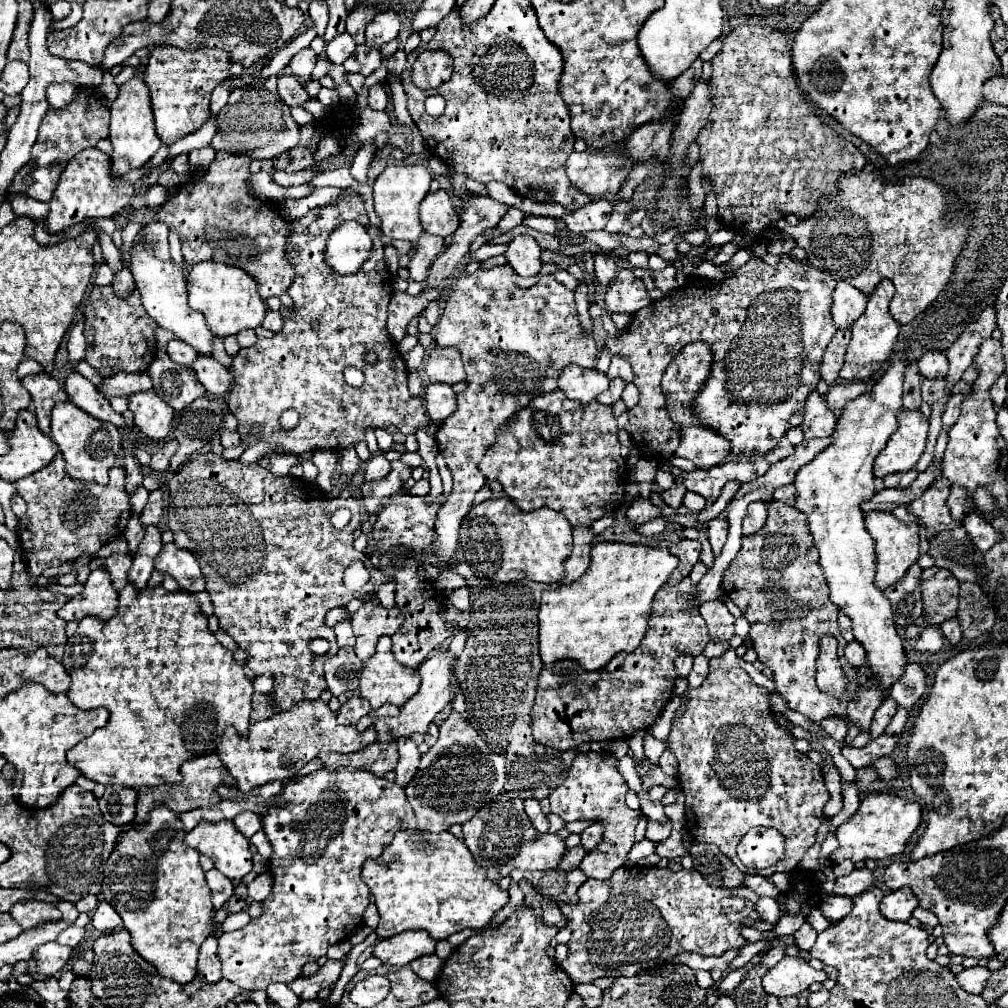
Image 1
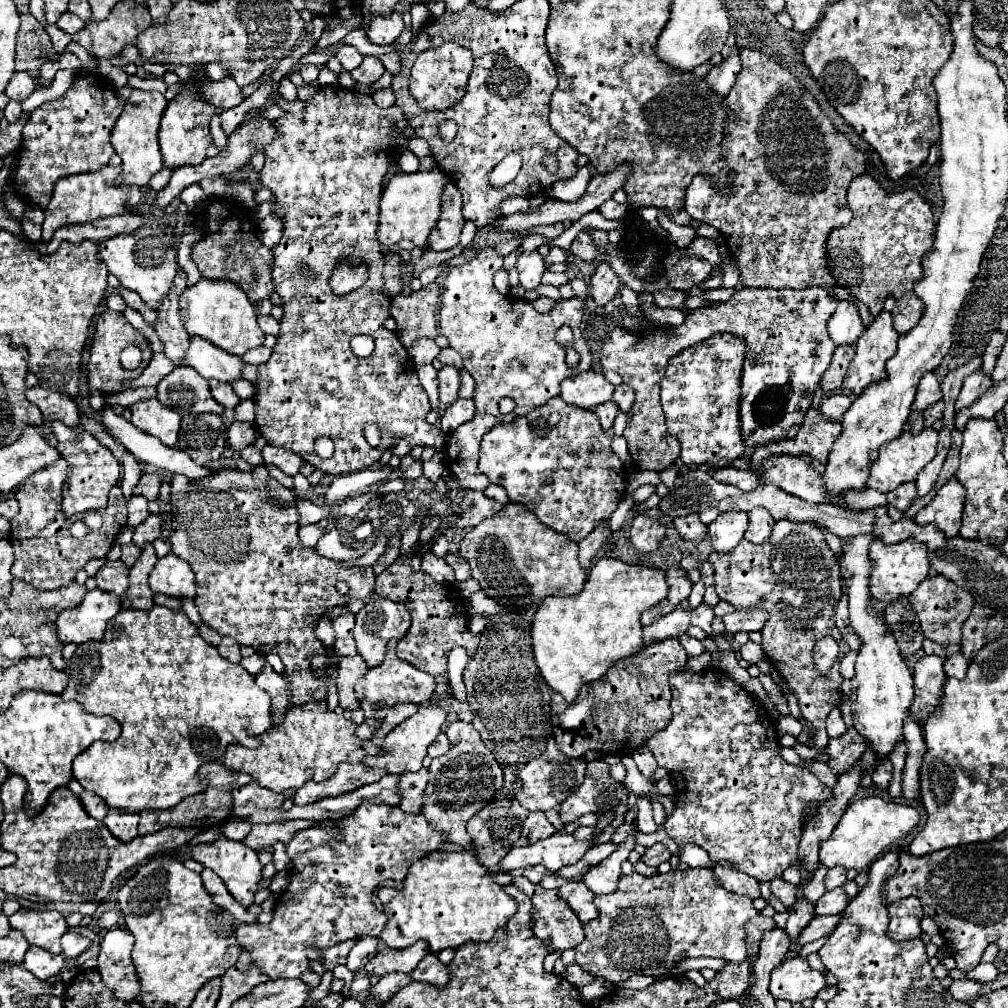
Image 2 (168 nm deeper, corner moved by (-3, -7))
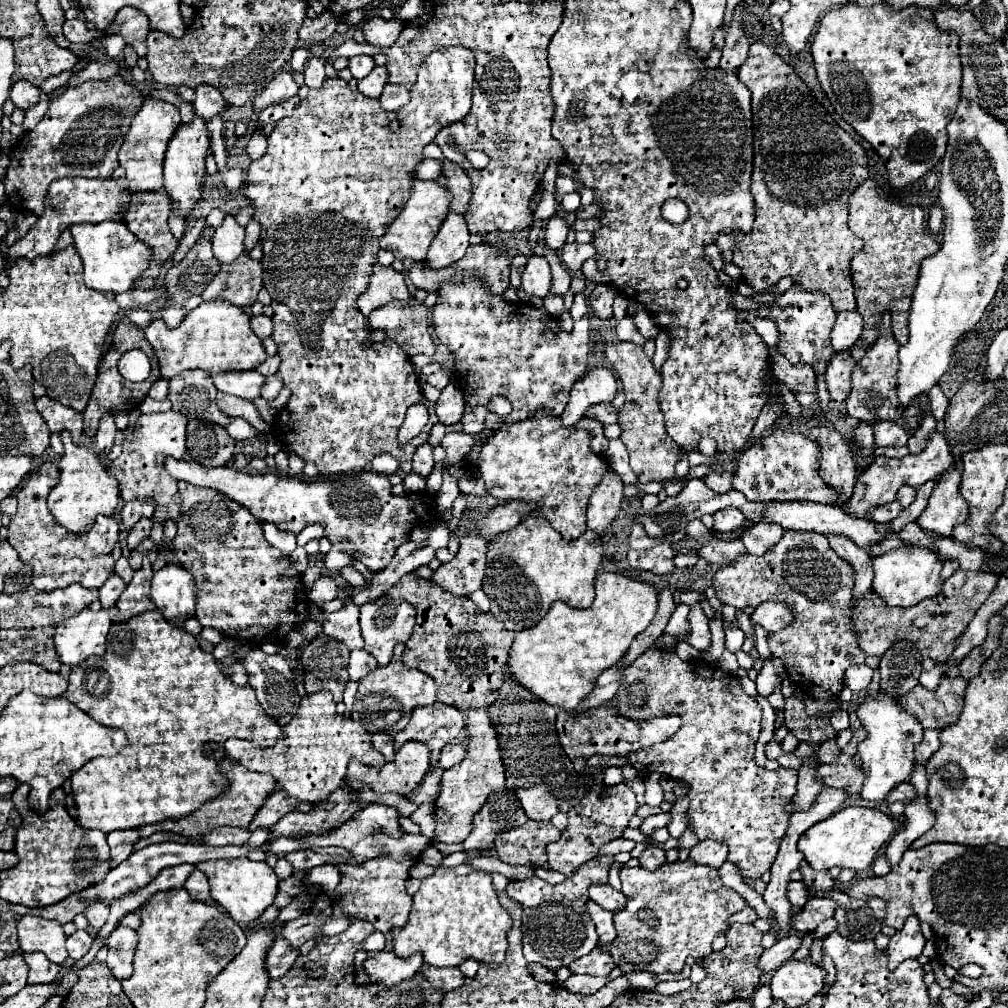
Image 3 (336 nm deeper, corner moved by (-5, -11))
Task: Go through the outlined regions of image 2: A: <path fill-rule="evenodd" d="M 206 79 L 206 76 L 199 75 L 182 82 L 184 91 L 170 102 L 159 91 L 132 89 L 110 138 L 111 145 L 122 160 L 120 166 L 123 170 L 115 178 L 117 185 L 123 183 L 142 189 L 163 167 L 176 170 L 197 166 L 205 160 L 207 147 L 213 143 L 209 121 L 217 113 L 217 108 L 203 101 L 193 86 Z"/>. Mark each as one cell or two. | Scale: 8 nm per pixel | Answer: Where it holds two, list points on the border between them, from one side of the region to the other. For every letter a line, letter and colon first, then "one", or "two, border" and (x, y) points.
A: two, border (168, 102), (159, 121), (157, 134), (159, 152), (164, 166)

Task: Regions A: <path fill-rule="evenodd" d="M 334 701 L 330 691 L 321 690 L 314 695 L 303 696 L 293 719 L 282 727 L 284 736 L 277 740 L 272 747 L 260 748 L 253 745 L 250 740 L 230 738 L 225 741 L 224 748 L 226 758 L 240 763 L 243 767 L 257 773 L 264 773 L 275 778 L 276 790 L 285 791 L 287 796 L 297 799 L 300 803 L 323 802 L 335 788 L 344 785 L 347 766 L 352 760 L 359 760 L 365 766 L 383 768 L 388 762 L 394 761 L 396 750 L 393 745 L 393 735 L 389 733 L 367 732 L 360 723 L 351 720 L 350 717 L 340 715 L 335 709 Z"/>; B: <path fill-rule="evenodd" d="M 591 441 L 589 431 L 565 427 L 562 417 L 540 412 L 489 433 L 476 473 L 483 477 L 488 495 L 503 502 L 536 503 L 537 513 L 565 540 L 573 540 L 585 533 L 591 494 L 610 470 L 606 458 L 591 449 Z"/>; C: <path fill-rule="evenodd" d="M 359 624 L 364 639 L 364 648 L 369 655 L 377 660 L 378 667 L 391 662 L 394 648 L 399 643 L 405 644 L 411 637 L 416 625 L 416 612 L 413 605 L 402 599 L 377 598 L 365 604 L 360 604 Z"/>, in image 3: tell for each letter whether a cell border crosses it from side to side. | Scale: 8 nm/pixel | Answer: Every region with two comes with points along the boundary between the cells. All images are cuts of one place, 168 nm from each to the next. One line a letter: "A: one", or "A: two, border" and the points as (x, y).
A: two, border (371, 734), (371, 744), (387, 762)
B: one
C: one

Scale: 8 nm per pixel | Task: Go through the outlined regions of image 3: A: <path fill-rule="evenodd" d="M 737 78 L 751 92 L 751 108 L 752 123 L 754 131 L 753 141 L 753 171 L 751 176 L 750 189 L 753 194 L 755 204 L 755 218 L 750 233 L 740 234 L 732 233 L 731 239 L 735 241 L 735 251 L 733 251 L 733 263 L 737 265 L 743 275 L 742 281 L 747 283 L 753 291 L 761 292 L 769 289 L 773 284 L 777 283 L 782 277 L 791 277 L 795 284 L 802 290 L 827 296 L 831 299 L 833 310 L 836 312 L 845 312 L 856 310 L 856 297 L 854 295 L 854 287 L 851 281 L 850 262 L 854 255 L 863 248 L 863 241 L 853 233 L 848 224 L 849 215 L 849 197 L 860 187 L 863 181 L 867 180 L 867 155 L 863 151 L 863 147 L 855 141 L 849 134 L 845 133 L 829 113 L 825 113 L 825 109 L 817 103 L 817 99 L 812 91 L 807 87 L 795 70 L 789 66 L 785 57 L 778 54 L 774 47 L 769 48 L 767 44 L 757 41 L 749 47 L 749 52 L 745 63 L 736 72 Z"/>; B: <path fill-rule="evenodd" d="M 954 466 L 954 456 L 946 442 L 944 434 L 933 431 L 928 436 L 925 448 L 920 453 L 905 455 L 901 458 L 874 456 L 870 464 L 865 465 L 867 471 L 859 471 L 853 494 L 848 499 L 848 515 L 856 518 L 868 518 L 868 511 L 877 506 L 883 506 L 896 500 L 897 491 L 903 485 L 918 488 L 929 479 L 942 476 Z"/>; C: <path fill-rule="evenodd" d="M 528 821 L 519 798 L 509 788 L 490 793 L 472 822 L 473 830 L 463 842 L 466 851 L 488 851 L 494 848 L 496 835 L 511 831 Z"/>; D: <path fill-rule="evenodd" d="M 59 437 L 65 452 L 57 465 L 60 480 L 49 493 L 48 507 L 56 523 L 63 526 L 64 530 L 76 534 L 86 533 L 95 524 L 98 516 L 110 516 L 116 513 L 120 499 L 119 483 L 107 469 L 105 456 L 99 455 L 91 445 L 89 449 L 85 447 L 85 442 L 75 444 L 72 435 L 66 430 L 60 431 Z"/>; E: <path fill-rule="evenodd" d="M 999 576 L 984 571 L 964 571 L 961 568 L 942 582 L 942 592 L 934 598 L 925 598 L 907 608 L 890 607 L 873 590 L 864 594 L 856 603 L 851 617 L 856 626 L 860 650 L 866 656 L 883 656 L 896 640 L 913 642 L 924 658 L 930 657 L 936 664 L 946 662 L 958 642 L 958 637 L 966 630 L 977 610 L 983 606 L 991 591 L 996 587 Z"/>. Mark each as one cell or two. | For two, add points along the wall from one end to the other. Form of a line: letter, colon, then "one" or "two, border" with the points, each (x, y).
A: one
B: one
C: one
D: one
E: one

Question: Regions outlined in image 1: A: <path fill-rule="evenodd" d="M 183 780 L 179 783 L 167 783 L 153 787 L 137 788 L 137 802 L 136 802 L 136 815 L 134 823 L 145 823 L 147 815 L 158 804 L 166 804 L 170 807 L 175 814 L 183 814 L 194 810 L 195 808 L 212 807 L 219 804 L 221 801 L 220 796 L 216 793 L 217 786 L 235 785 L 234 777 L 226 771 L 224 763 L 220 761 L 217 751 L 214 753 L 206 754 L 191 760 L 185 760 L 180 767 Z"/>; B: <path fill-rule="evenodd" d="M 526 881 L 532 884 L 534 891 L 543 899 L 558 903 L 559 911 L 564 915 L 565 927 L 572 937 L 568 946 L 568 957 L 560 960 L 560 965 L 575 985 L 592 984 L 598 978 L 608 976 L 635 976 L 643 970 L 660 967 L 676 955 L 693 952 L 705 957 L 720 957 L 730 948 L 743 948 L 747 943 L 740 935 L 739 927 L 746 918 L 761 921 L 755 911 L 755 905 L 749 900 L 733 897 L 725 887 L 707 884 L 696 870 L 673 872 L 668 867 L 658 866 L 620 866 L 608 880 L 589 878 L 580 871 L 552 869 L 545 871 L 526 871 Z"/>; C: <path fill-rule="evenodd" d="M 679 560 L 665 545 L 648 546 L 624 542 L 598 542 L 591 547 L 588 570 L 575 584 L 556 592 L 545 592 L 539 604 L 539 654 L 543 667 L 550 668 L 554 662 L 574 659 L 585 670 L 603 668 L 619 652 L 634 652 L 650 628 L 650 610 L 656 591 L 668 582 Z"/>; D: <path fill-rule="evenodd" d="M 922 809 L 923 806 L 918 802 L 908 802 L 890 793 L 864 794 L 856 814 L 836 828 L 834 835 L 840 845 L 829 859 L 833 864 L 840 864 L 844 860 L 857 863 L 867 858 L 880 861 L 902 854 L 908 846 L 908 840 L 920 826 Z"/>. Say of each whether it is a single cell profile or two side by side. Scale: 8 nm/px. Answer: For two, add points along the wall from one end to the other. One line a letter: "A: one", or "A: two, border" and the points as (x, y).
A: one
B: two, border (586, 878), (577, 888), (576, 899), (573, 902), (562, 901), (558, 903)
C: one
D: one

